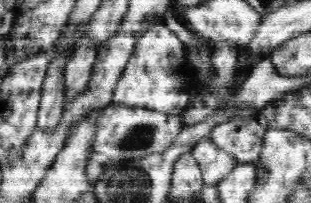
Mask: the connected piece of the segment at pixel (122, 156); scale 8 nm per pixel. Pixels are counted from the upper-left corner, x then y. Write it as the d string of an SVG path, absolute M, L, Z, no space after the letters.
M111 103L100 109L96 122L96 133L92 138L90 155L86 162L88 178L98 179L105 166L127 159L140 159L148 154L164 151L181 132L183 122L180 115L168 115L141 107L127 107Z

